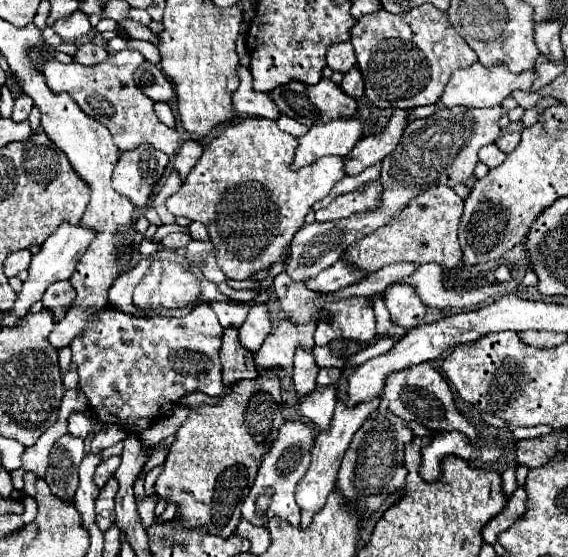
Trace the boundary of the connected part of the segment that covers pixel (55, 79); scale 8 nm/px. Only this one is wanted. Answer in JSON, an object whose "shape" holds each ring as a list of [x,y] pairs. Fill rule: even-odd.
{"shape":[[[118,51],[110,55],[104,63],[86,67],[80,63],[58,63],[58,61],[46,61],[42,65],[42,71],[46,73],[48,87],[58,93],[66,91],[72,93],[72,99],[80,105],[80,109],[90,115],[92,119],[100,121],[114,137],[114,143],[118,149],[134,149],[140,143],[150,143],[156,149],[164,151],[166,155],[176,155],[180,141],[178,133],[172,127],[166,127],[158,115],[154,113],[154,101],[148,99],[134,83],[134,71],[144,63],[144,57],[138,51]]]}

